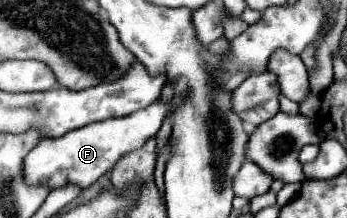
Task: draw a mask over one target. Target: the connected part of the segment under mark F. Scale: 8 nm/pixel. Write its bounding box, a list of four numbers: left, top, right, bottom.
[22,100,174,190]

